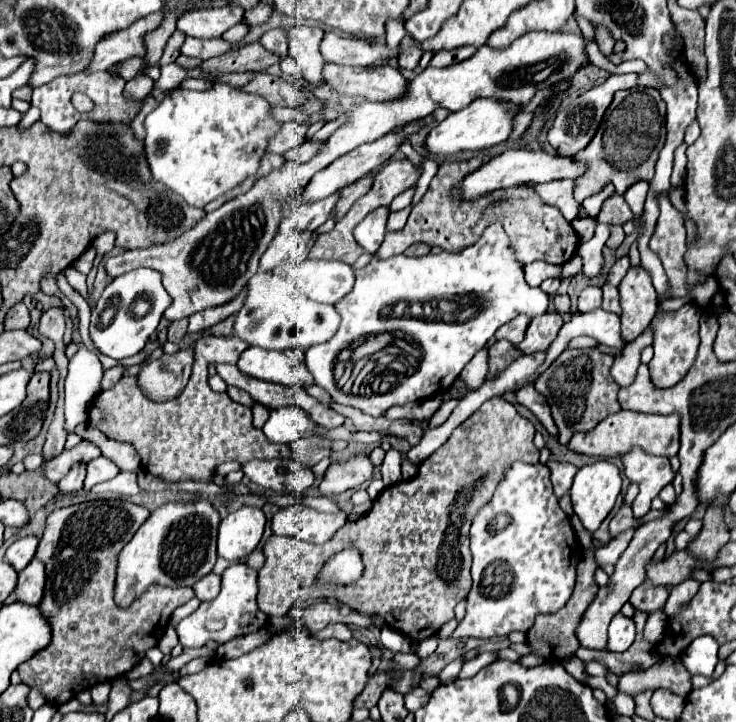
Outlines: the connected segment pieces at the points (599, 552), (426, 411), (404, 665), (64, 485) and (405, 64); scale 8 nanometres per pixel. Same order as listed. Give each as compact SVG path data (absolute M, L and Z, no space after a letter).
M627 530L627 532L623 532L623 534L615 536L609 544L597 548L597 550L595 550L595 562L597 562L597 566L603 568L603 566L607 566L607 564L615 564L615 562L619 560L619 556L625 552L625 548L629 546L629 542L631 542L631 538L633 538L633 532L635 532L635 530Z
M434 394L427 400L421 400L419 404L405 404L405 406L395 406L391 410L387 410L383 416L389 418L389 420L395 420L395 418L407 418L407 420L429 420L437 408L441 406L441 400L443 400L442 394Z
M396 653L393 658L393 663L397 668L410 670L415 669L419 665L420 659L416 654Z
M75 464L71 472L57 484L61 494L71 494L79 492L83 488L83 478L85 478L85 464Z
M405 34L405 38L401 40L403 56L399 56L399 66L401 66L401 68L413 70L413 68L419 64L419 60L421 60L421 56L423 56L423 52L419 52L419 44L421 44L419 40L411 40L411 36Z

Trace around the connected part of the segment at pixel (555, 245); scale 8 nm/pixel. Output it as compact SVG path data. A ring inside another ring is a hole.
M529 188L529 196L527 198L511 198L511 200L503 200L503 206L495 206L491 208L491 212L501 212L503 208L503 216L501 216L501 224L507 230L507 236L513 244L513 252L515 258L519 260L521 266L533 262L533 260L545 260L551 264L565 264L577 250L579 238L573 232L571 224L567 222L565 226L565 218L563 214L541 202L541 198Z

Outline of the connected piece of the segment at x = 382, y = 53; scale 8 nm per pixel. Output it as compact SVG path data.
M325 32L321 40L321 56L327 62L349 64L349 66L369 66L381 58L399 56L399 48L389 50L385 44L375 44L371 38L357 36L337 36L335 32Z

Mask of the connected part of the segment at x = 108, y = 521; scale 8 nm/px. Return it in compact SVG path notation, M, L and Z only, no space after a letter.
M125 500L83 502L77 506L53 510L49 514L47 528L45 534L41 536L35 558L39 558L47 570L45 592L43 592L43 600L39 602L39 610L49 620L51 644L17 668L21 680L31 688L37 688L45 696L47 704L51 706L65 704L81 690L89 690L99 682L109 682L113 678L125 676L131 668L135 668L141 662L141 658L149 648L159 644L173 610L195 596L193 588L153 586L129 608L119 608L113 602L117 554L133 538L133 534L149 518L149 514L151 512L145 506L137 506Z

